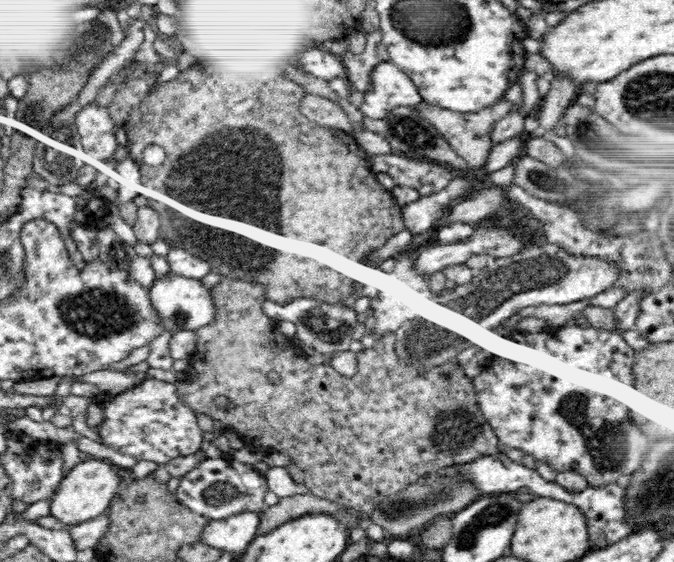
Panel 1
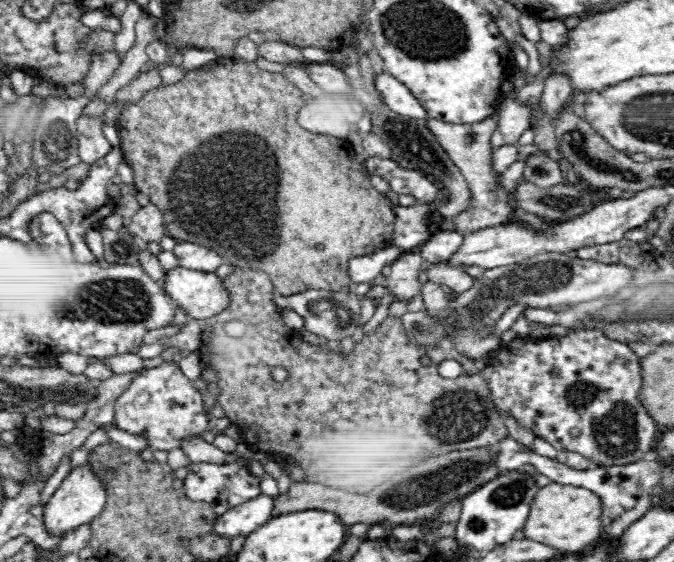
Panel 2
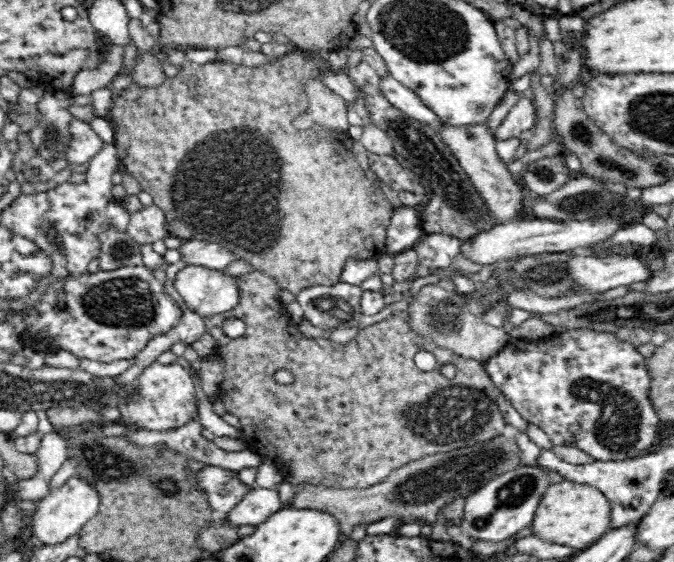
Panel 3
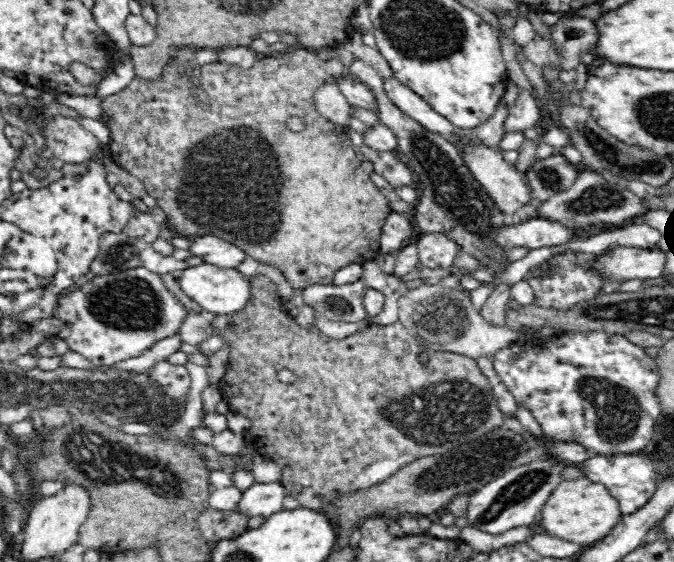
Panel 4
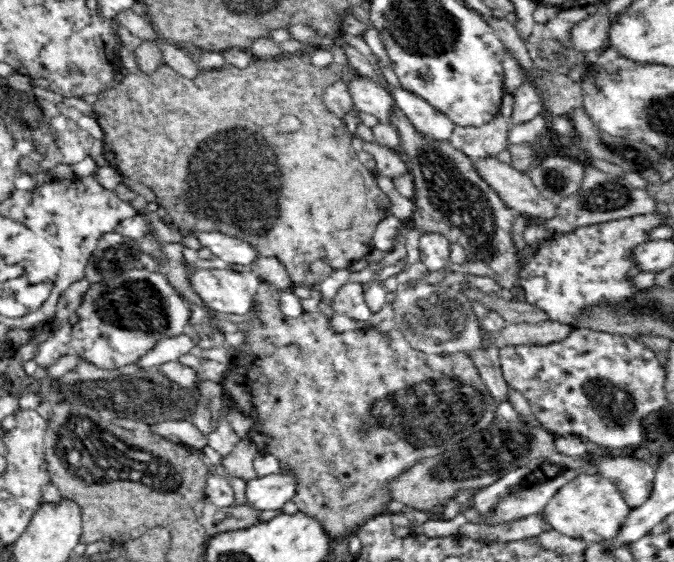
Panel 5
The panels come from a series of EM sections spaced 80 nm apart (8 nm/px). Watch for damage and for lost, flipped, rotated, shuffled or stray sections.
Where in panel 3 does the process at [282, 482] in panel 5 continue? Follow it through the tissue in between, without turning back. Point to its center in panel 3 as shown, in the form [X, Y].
[260, 505]

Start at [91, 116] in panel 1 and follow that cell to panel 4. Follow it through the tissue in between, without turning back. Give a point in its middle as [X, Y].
[66, 137]

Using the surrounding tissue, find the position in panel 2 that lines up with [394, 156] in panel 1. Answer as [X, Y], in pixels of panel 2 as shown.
[390, 165]

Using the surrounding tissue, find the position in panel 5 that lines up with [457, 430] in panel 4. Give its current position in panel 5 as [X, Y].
[457, 430]

